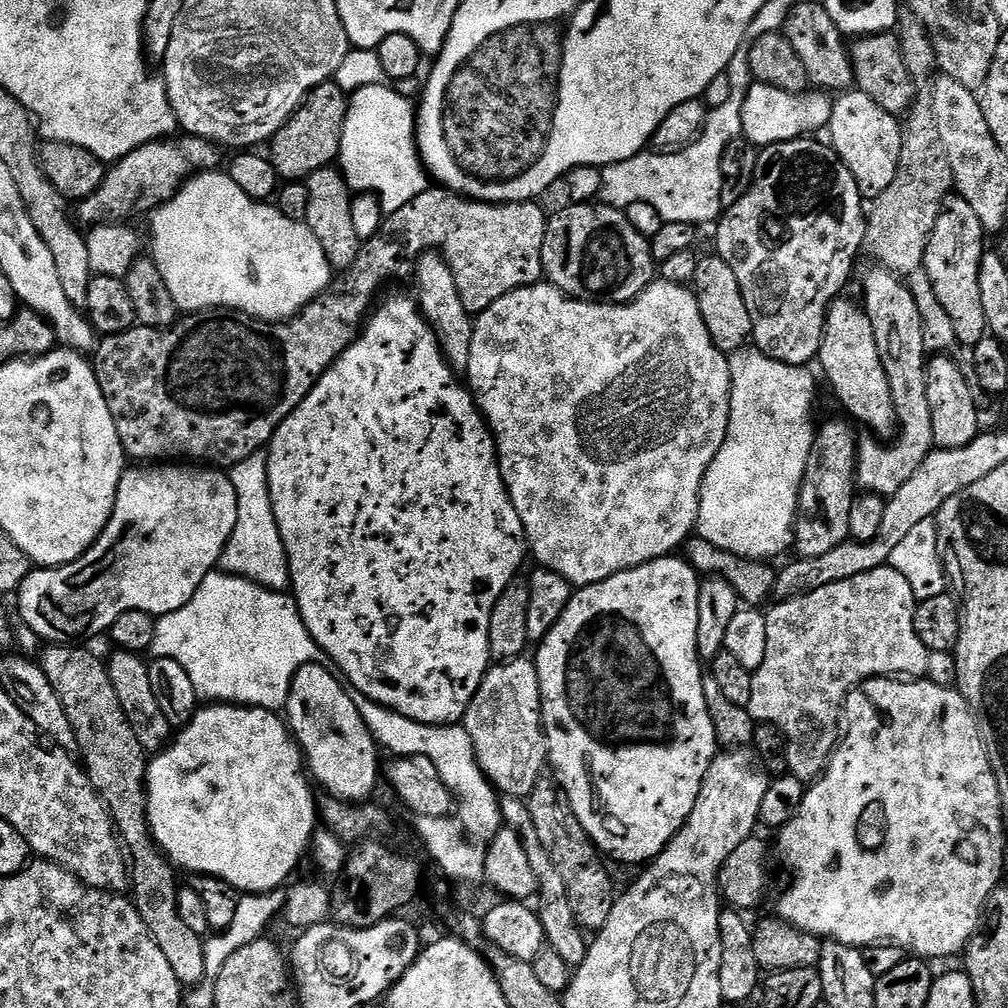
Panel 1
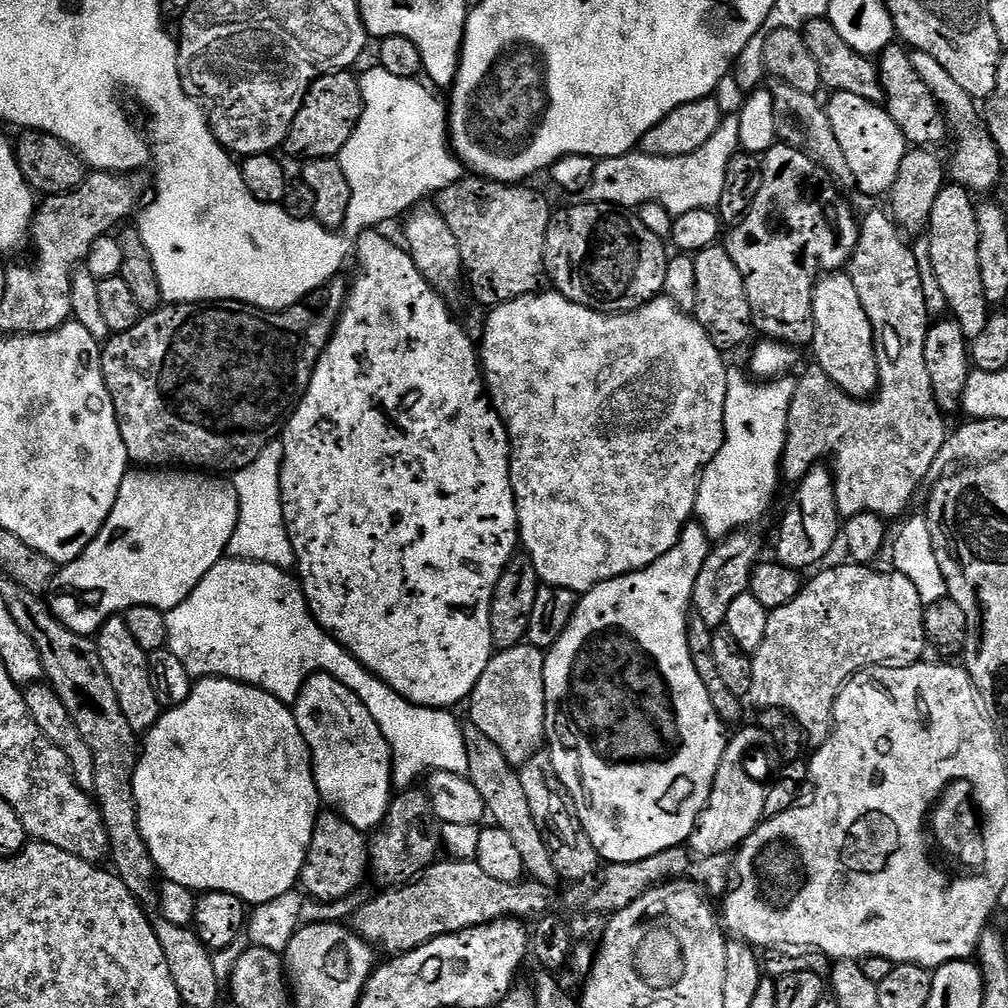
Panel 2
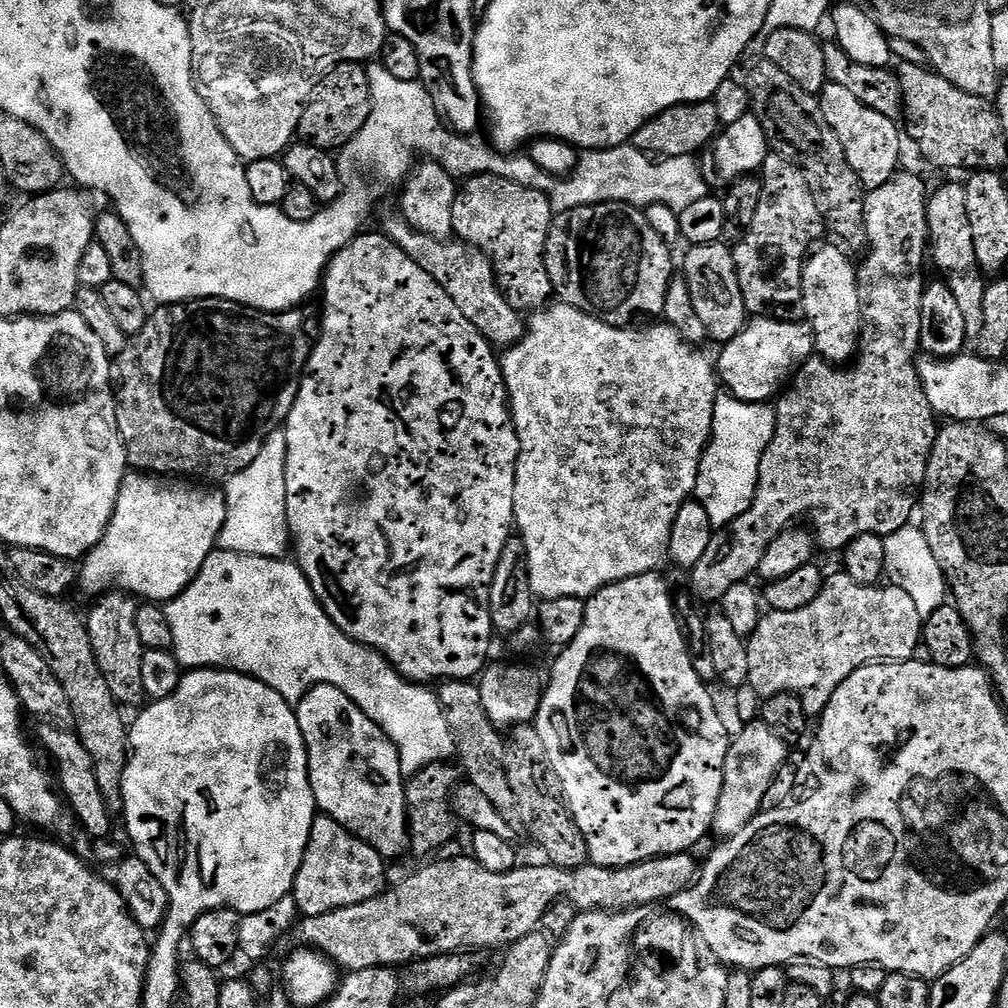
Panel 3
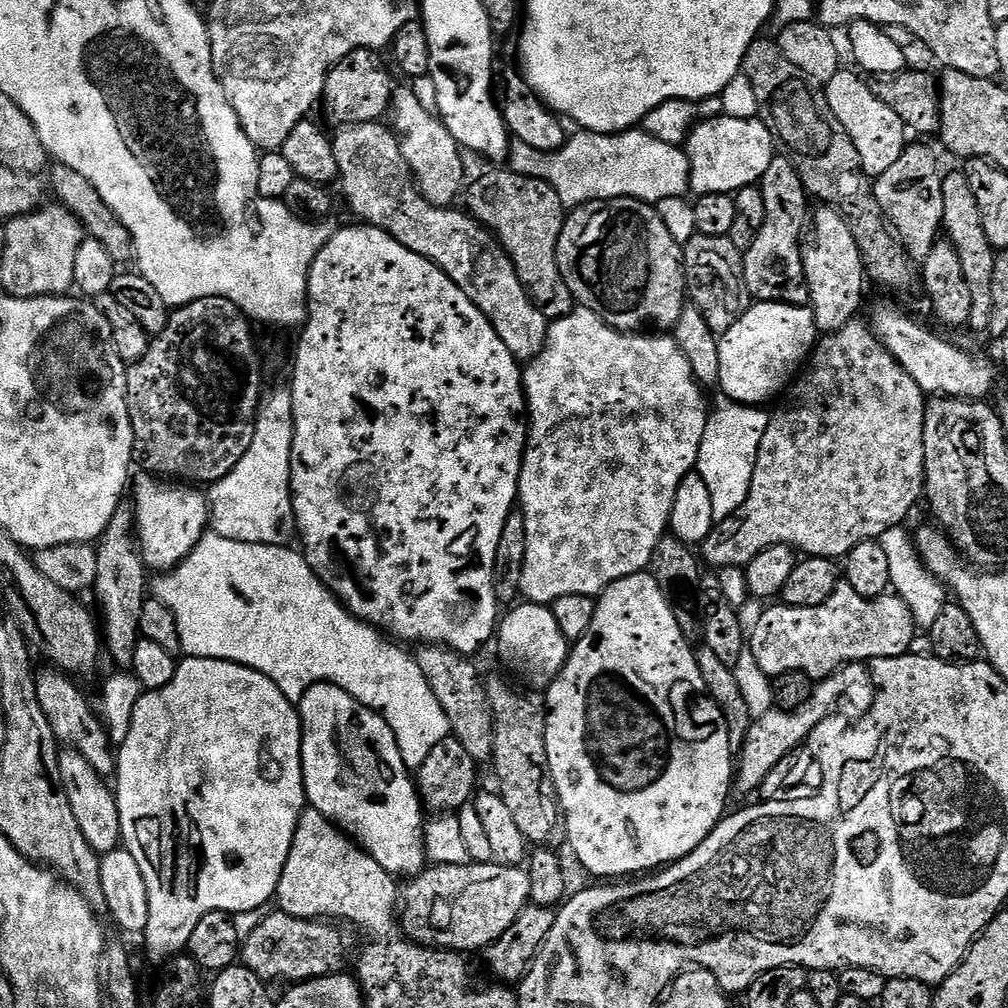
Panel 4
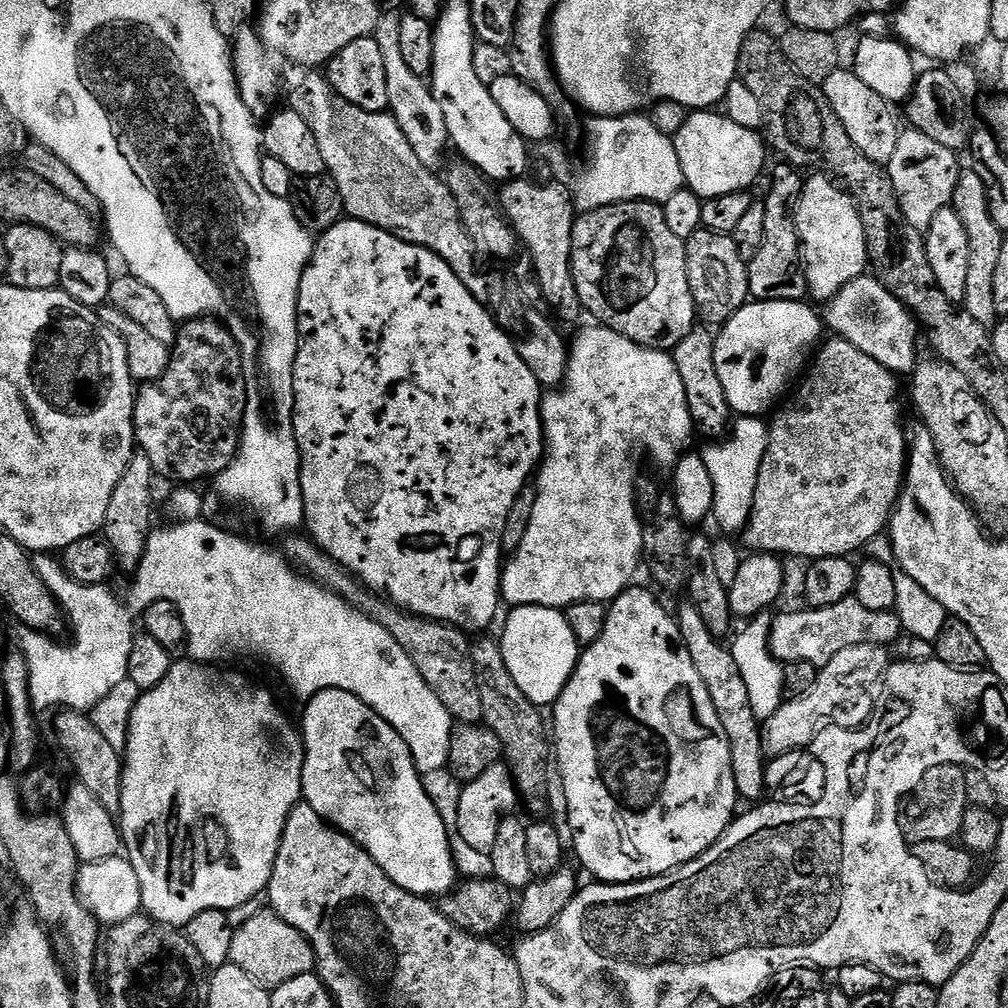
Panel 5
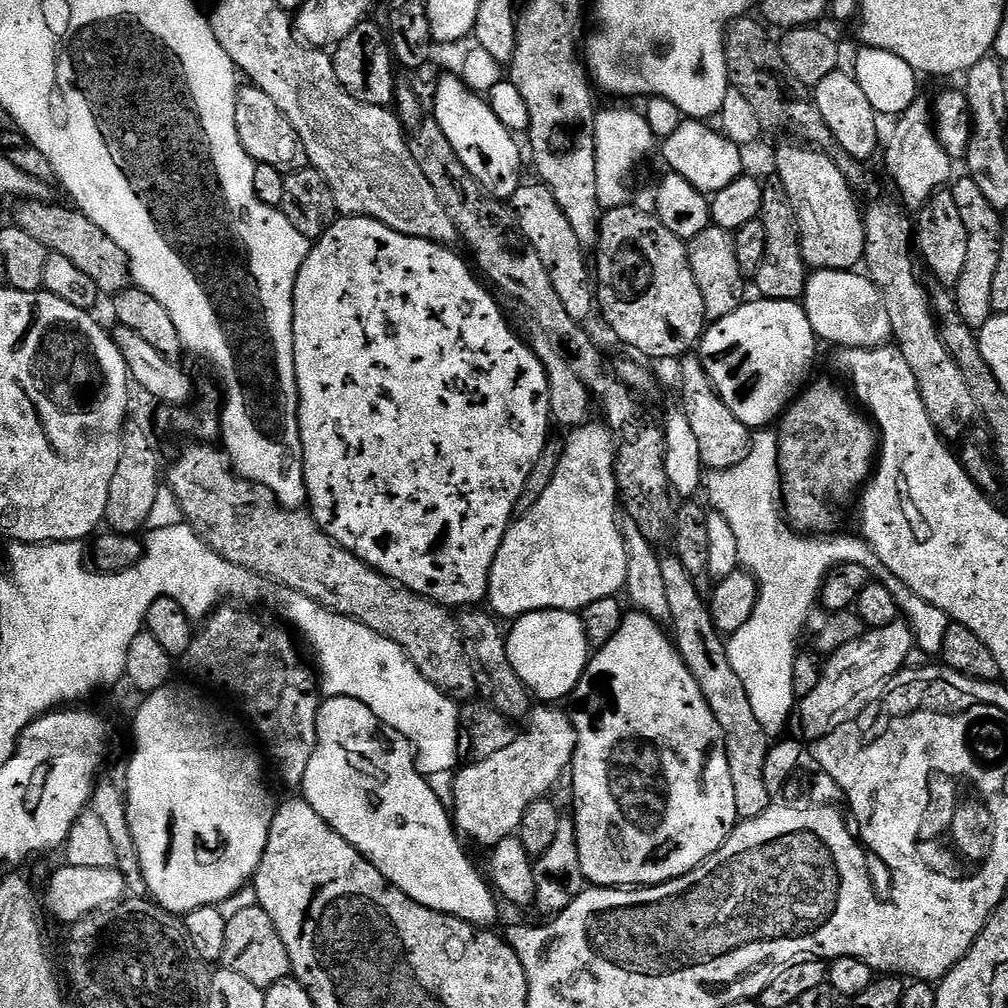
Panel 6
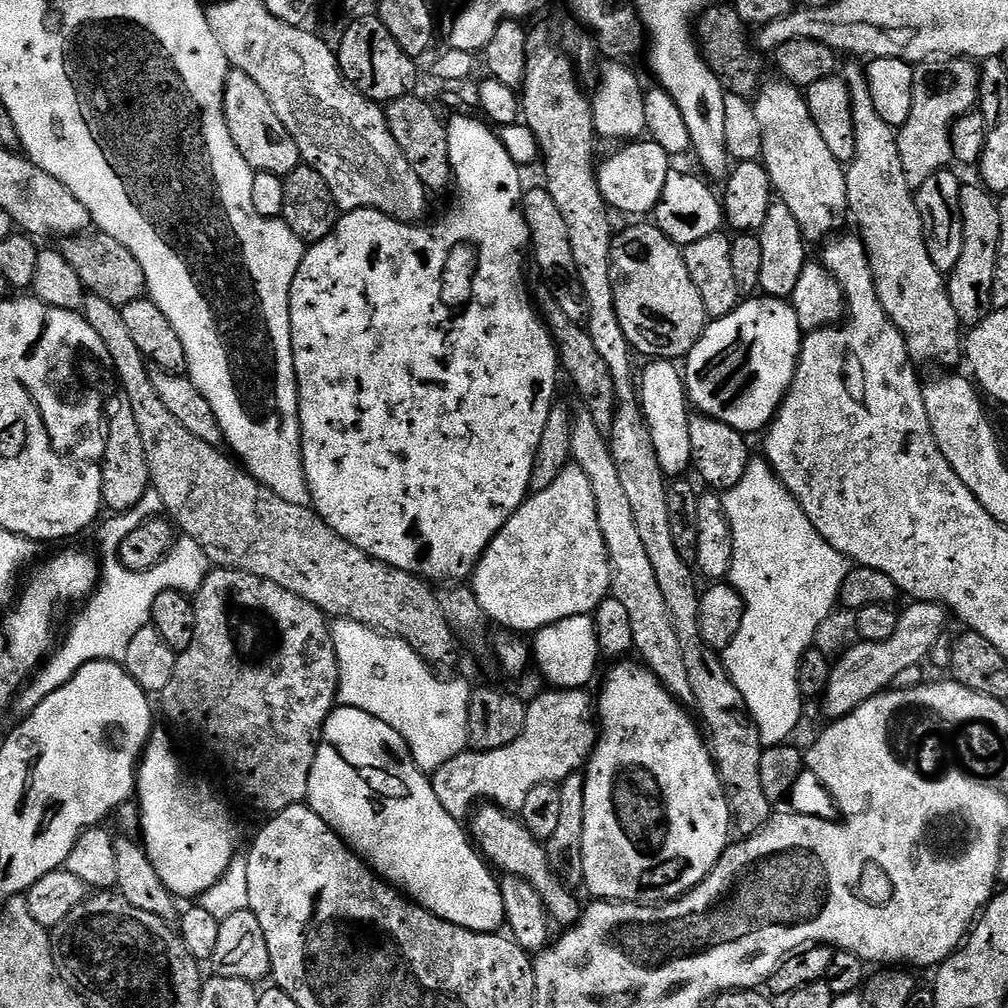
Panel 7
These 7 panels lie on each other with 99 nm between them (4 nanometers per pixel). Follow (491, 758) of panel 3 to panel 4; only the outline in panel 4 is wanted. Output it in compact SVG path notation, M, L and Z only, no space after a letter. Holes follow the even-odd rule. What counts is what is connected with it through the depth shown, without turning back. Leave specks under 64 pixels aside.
M426 644L417 647L414 663L424 676L432 693L438 698L442 710L448 719L451 735L456 737L470 754L477 758L491 757L494 746L494 717L492 707L488 704L485 681L480 681L476 668L467 655L445 648L443 644Z

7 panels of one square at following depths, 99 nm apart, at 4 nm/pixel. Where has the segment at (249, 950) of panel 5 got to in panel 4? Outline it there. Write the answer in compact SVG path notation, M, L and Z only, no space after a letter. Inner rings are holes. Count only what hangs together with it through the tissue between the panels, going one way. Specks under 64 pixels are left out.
M279 910L269 911L268 916L254 930L242 944L242 964L249 968L259 980L288 980L299 982L315 980L317 976L335 976L345 971L344 963L348 960L348 940L344 937L343 927L332 922L319 920L303 920Z

